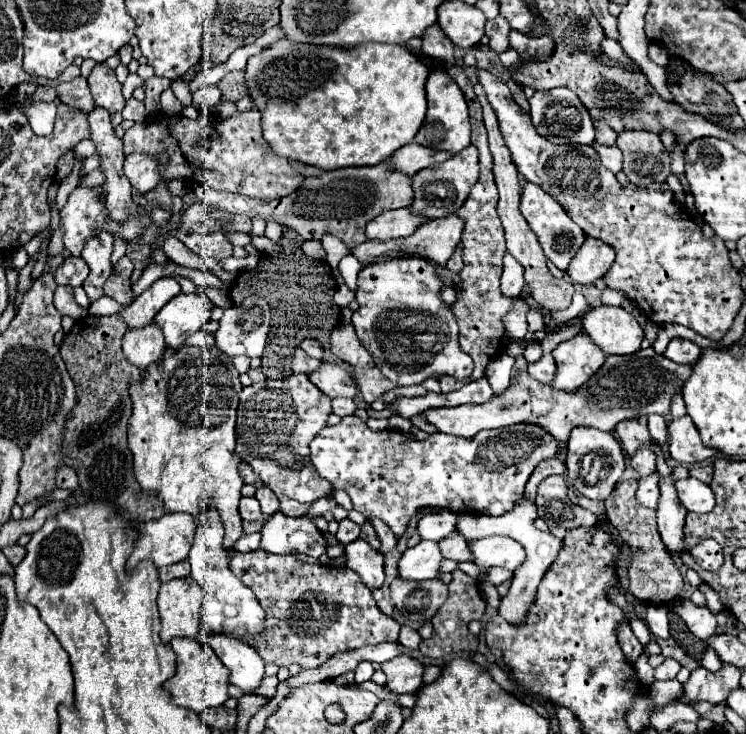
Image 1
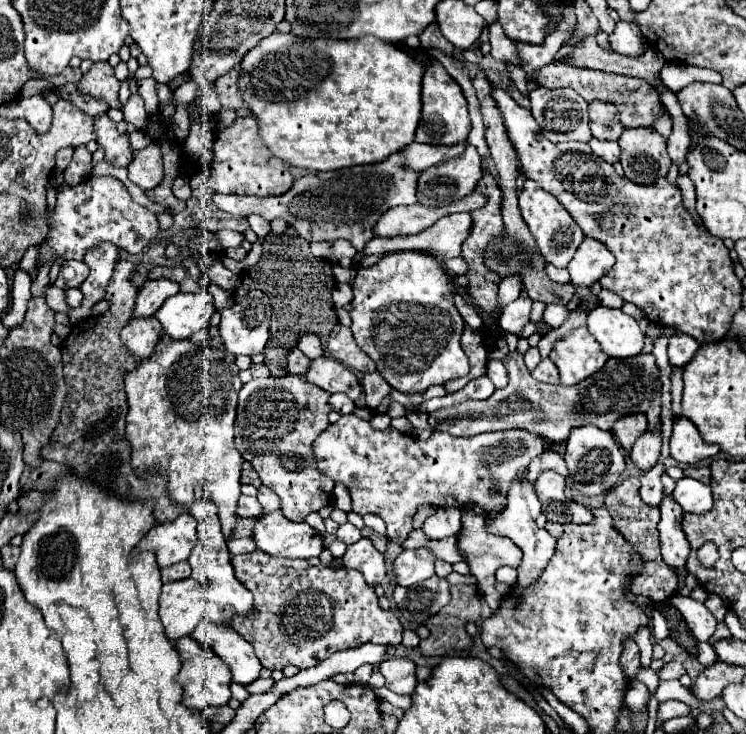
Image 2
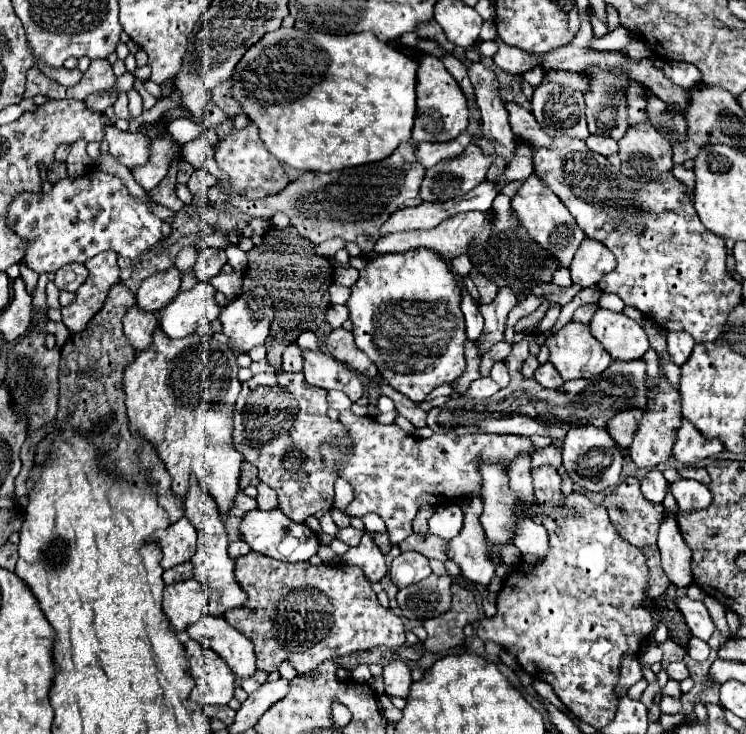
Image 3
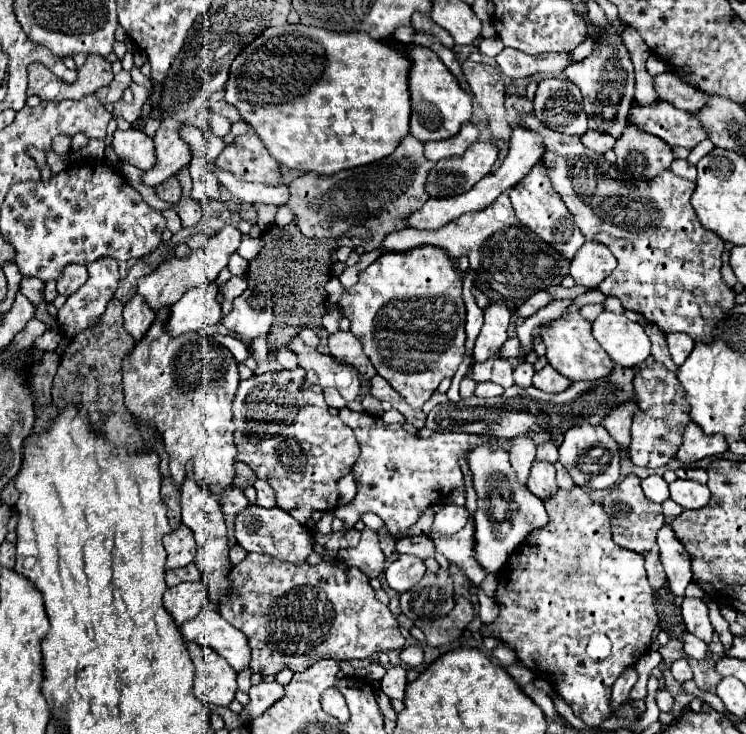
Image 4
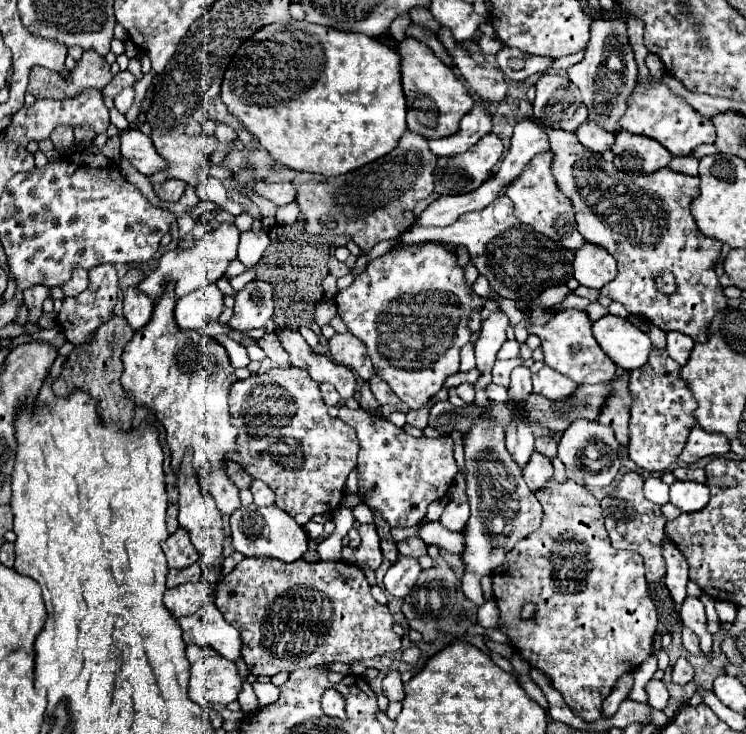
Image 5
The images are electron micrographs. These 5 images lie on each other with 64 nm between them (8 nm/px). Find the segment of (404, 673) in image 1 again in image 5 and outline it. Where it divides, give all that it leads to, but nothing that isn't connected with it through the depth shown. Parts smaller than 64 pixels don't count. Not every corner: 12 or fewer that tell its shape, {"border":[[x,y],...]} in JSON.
{"border":[[390,670],[382,680],[384,696],[394,702],[404,700],[398,670]]}

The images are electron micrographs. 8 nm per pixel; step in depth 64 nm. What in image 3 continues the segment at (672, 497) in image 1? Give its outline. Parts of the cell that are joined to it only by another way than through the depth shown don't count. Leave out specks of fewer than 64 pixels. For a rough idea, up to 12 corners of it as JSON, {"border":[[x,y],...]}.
{"border":[[666,510],[658,532],[662,568],[676,588],[692,582],[690,548],[678,512]]}

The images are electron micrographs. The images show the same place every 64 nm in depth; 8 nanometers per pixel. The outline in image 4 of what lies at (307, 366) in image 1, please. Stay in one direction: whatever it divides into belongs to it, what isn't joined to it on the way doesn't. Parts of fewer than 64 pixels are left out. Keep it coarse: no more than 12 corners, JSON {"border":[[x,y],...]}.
{"border":[[282,348],[276,360],[284,370],[298,368],[298,356],[290,348]]}

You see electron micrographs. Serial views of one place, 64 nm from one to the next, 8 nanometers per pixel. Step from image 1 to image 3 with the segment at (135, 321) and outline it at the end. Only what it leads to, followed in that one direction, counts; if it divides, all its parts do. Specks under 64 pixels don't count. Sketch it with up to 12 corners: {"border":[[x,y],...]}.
{"border":[[180,270],[146,278],[138,308],[158,312],[180,288]]}

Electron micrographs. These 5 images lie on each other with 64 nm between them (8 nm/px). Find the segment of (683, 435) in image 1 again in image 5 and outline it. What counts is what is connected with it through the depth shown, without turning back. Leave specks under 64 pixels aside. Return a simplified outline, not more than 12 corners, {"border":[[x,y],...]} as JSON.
{"border":[[690,430],[680,460],[692,464],[730,450],[728,438]]}

